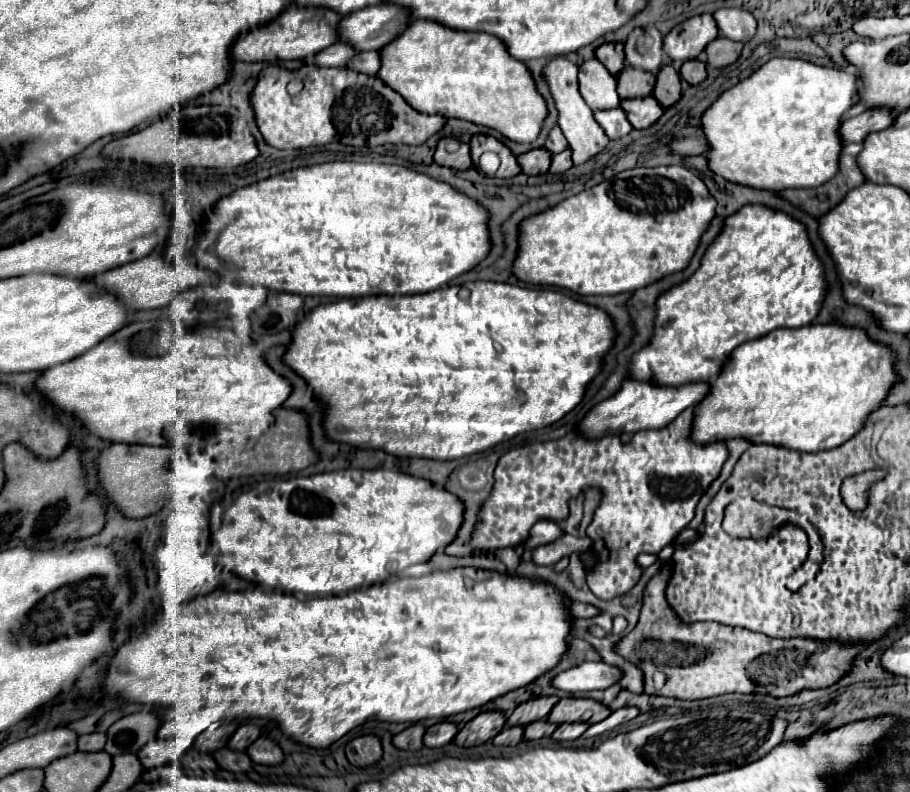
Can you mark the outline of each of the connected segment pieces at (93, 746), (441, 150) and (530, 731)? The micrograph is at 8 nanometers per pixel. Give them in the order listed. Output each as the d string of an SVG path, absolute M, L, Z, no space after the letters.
M100 732L86 734L86 736L78 738L78 750L82 750L82 752L96 752L96 750L104 748L104 742L106 742L106 734L100 734Z
M452 136L440 138L434 154L434 162L452 170L468 170L472 166L470 160L470 146L462 140L456 140Z
M538 720L534 724L528 724L524 728L524 738L526 740L538 740L542 736L550 736L558 726L556 724L550 724L548 720Z

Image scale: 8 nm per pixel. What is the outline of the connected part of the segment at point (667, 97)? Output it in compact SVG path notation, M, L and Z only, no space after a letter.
M666 64L660 68L656 76L656 86L654 86L654 98L660 102L660 106L668 108L680 98L680 74L674 70L674 66Z

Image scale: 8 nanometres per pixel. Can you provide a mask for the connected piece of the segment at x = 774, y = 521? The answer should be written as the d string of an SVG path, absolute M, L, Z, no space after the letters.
M738 498L726 508L724 530L738 538L760 538L760 530L774 530L782 524L798 524L798 514L760 504L756 500Z

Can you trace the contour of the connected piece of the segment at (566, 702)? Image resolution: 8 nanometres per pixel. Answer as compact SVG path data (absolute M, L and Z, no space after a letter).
M562 698L552 712L548 714L550 722L564 724L564 722L586 722L596 724L600 720L606 720L612 714L610 708L604 704L590 700L590 698Z

